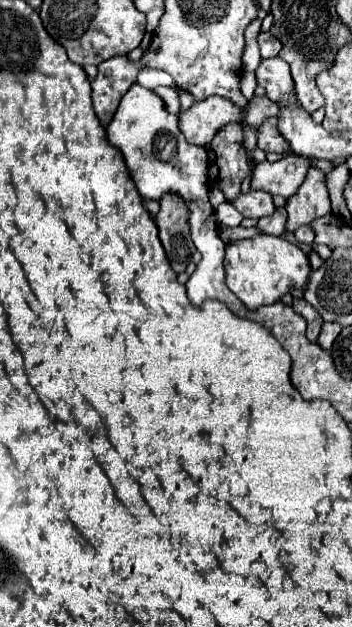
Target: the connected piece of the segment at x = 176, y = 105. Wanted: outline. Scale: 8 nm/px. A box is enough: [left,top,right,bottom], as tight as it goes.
[155,87,181,113]

